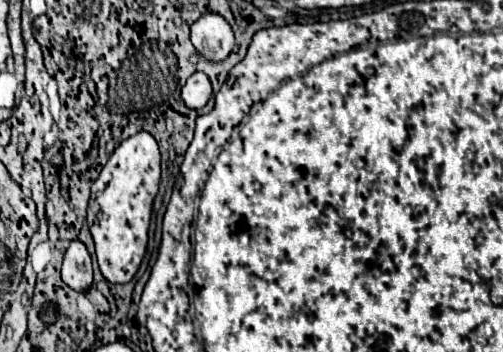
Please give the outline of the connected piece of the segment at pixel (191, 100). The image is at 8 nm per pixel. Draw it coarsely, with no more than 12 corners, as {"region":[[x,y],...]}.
{"region":[[194,71],[182,87],[190,109],[200,109],[212,97],[210,79]]}

